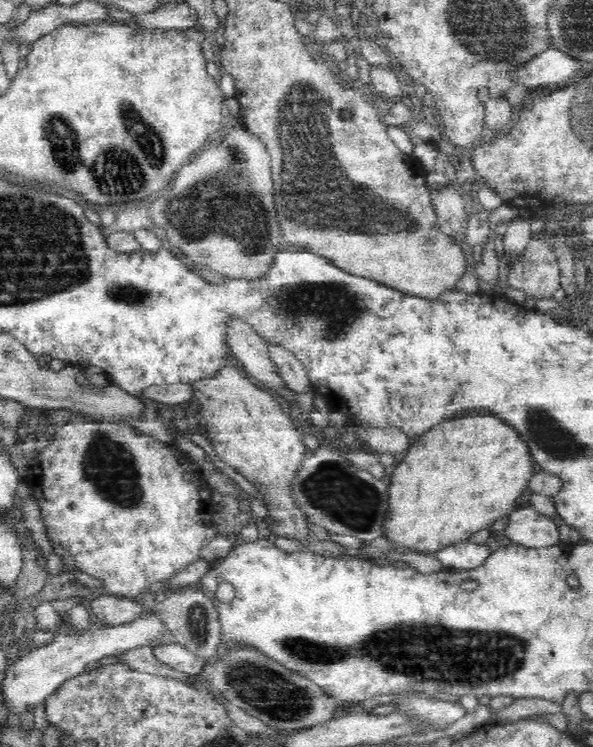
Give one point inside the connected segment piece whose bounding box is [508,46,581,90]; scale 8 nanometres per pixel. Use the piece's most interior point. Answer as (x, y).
(550, 66)

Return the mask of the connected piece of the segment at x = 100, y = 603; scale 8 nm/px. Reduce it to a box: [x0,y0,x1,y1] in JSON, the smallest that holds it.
[90,595,142,626]

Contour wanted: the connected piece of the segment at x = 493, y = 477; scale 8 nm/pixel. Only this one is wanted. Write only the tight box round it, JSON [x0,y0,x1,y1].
[384,412,536,555]

